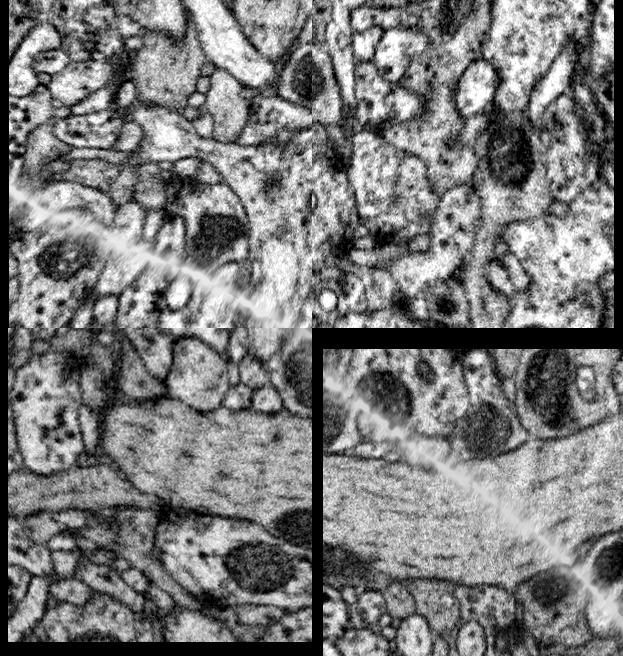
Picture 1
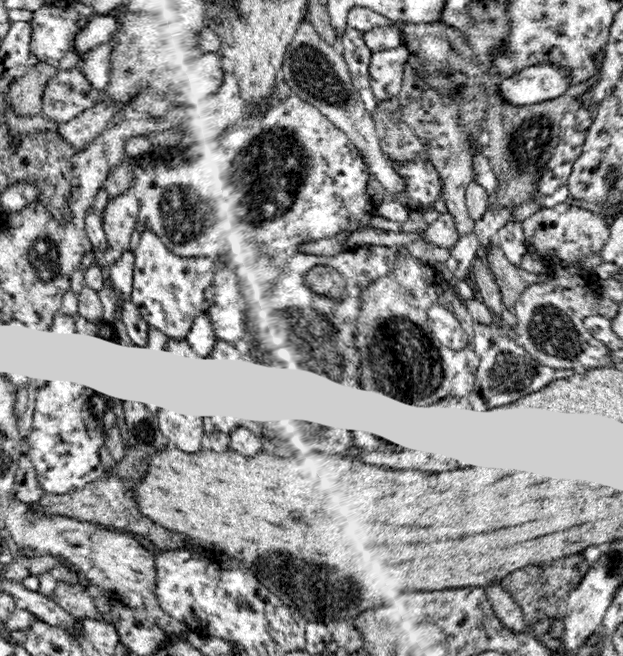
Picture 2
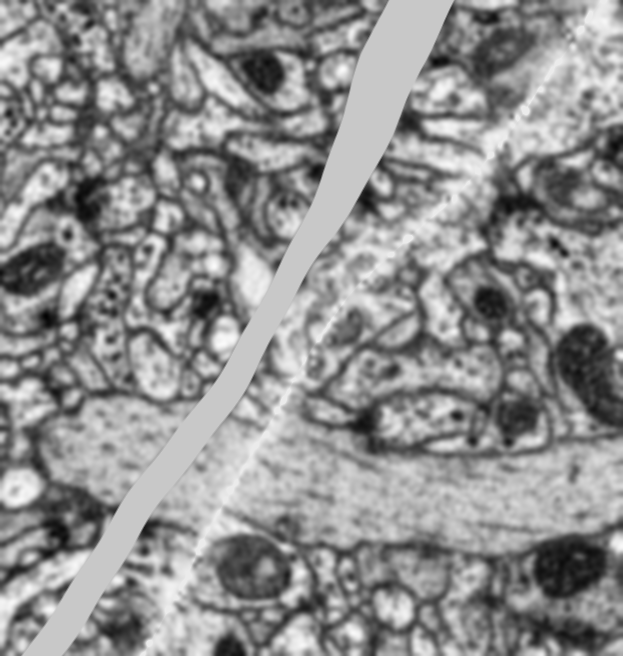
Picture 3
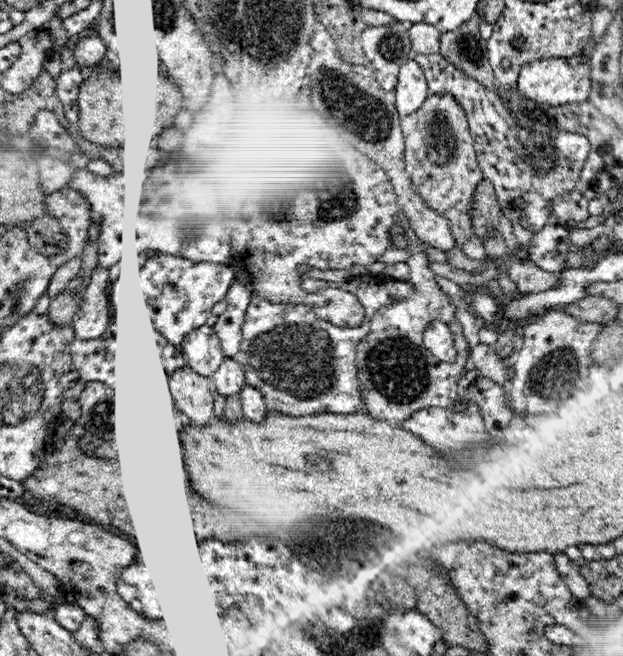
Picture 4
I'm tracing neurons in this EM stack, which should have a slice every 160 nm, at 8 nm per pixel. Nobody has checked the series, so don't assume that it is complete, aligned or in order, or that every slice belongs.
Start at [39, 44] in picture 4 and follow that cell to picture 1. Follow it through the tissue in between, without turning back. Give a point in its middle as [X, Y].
[72, 87]

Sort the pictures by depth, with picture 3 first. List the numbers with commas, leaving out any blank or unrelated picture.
3, 1, 2, 4

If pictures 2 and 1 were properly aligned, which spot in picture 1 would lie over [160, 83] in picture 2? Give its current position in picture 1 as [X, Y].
[165, 117]

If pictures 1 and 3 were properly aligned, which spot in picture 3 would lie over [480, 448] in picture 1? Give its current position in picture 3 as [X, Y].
[508, 434]

